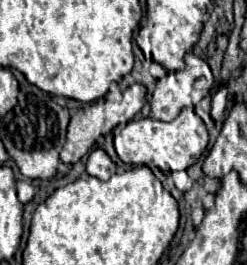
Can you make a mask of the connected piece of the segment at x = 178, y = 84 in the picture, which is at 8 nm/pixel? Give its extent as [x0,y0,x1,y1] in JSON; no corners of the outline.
[150,53,214,121]

